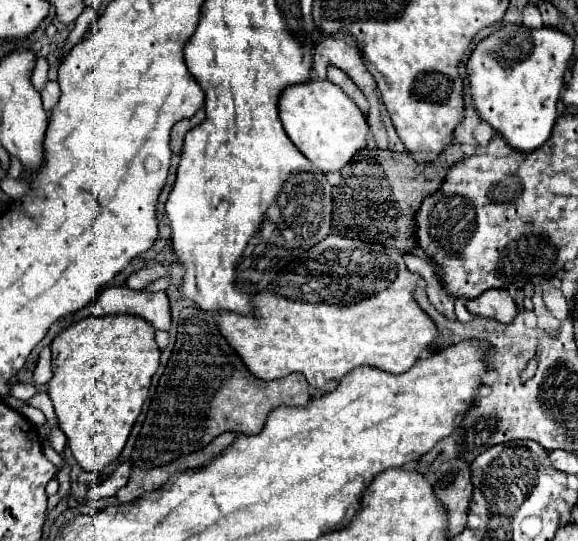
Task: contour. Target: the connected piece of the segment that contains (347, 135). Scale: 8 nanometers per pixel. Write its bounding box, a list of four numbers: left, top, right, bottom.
[279,80,369,172]

